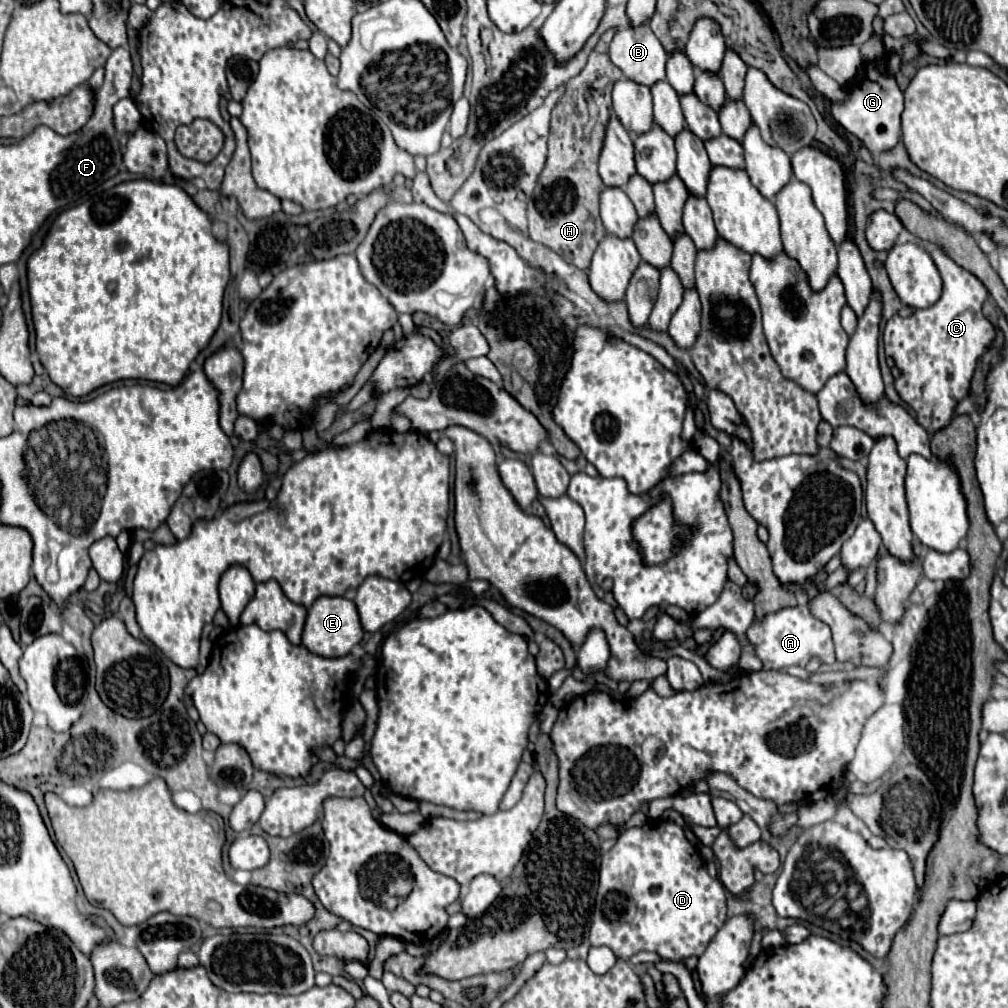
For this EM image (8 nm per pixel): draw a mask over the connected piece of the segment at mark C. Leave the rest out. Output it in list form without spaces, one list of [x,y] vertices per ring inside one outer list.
[[[936,246],[930,248],[930,256],[944,282],[942,296],[930,308],[914,310],[914,314],[908,318],[902,318],[898,314],[892,316],[884,328],[884,350],[886,350],[886,356],[892,356],[896,366],[900,368],[900,378],[894,380],[896,392],[900,394],[902,402],[916,412],[916,422],[932,436],[940,428],[946,428],[952,422],[956,402],[960,402],[964,396],[970,394],[970,382],[972,382],[976,364],[996,340],[996,330],[990,324],[990,320],[982,314],[982,304],[988,296],[988,290],[984,288],[984,284],[974,274],[970,274],[968,270],[960,268],[954,260],[950,260],[940,248]]]

